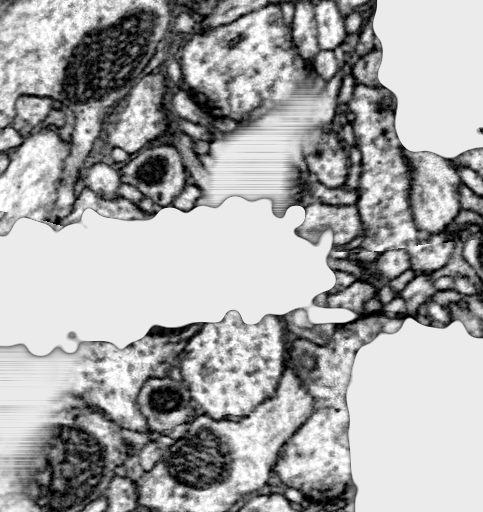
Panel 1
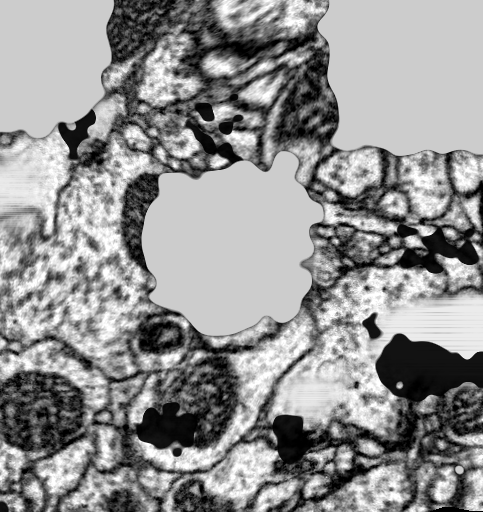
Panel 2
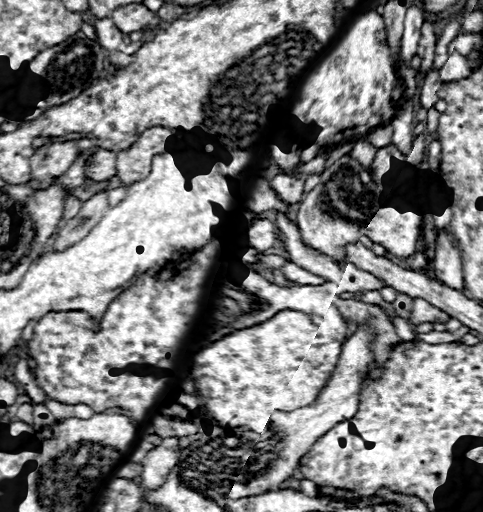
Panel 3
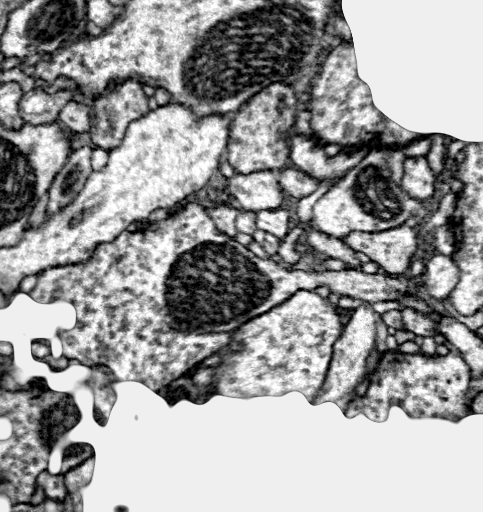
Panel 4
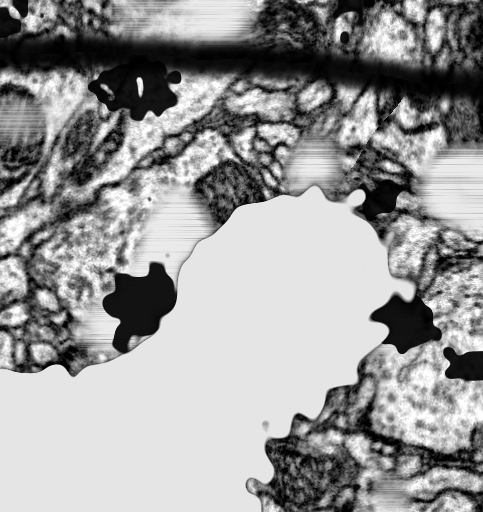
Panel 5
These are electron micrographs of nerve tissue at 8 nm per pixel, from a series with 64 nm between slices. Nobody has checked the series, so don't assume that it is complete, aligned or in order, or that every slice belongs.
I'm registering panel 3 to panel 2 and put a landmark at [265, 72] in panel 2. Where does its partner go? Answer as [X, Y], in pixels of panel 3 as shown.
[298, 171]

